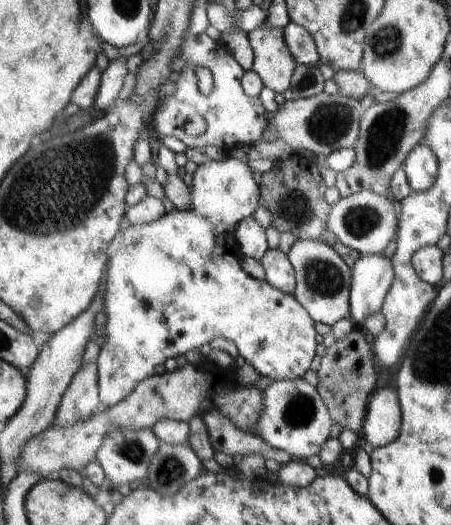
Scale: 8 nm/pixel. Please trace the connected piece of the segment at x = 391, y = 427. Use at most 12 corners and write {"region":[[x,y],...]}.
{"region":[[395,389],[369,397],[361,435],[374,448],[401,430]]}

